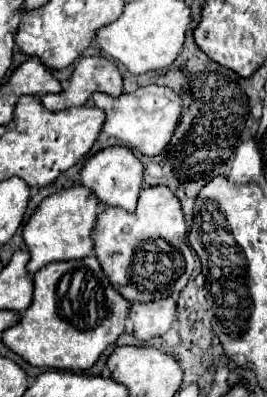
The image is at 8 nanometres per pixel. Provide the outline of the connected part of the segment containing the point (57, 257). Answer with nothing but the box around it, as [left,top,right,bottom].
[24,186,100,274]

